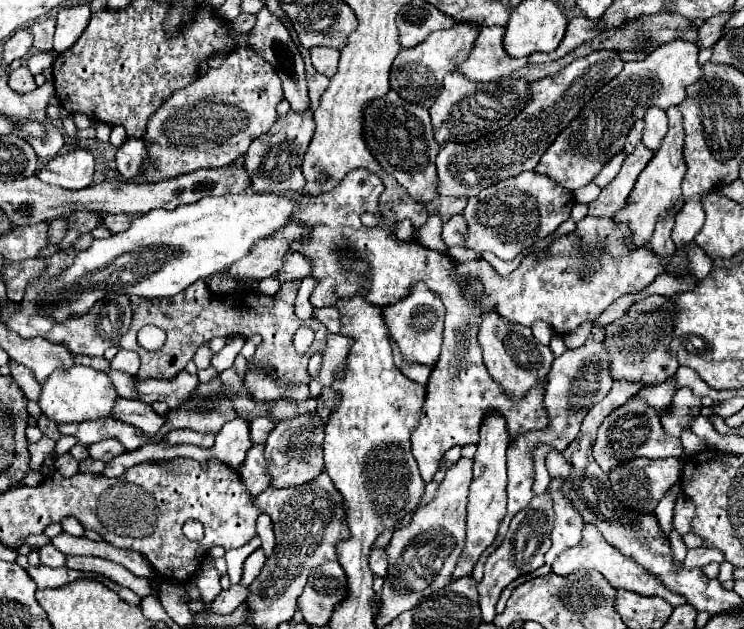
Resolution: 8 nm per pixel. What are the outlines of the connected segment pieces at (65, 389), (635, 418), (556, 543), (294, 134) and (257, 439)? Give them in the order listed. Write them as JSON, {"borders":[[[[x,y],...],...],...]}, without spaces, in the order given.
{"borders":[[[[72,365],[70,369],[56,369],[50,377],[42,381],[38,405],[42,413],[56,423],[74,423],[74,421],[80,423],[80,421],[110,417],[110,409],[116,397],[118,393],[104,373],[84,365]]],[[[632,397],[626,405],[622,405],[618,411],[614,411],[614,413],[610,413],[610,417],[606,417],[602,427],[598,429],[598,437],[596,437],[592,451],[594,451],[594,459],[600,465],[600,469],[608,473],[614,465],[626,463],[634,457],[650,457],[650,459],[682,457],[684,447],[678,437],[668,435],[662,429],[660,417],[656,415],[656,411],[652,407],[648,407],[638,397]]],[[[552,477],[548,485],[548,493],[554,505],[554,529],[552,529],[552,547],[546,553],[546,563],[552,565],[554,559],[580,543],[584,521],[572,501],[560,491],[564,485],[564,477]]],[[[288,111],[286,115],[278,117],[274,127],[258,137],[248,153],[246,153],[246,169],[250,169],[250,175],[254,177],[252,189],[254,191],[302,191],[304,187],[304,175],[302,175],[302,157],[312,141],[316,123],[312,119],[312,111],[296,113]]],[[[256,417],[252,423],[250,423],[250,433],[252,433],[252,441],[254,443],[264,443],[268,433],[274,429],[274,421],[270,417]]]]}

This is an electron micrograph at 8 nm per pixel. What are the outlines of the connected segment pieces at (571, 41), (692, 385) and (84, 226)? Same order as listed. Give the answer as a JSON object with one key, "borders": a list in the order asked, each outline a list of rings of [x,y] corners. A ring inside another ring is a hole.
{"borders":[[[[574,17],[568,23],[568,29],[566,29],[566,35],[564,35],[562,43],[554,51],[550,51],[550,53],[534,53],[534,55],[530,55],[528,57],[528,65],[562,59],[566,53],[570,53],[572,49],[576,49],[584,41],[590,41],[594,35],[598,35],[598,33],[594,33],[594,29],[590,29],[590,25],[594,25],[594,21],[590,21],[586,17]]],[[[680,367],[672,379],[676,383],[676,389],[680,387],[688,387],[696,397],[709,397],[712,400],[718,400],[722,402],[725,400],[727,394],[725,390],[710,389],[700,377],[698,373],[694,373],[692,369],[688,367]]],[[[78,211],[78,213],[72,213],[68,217],[68,231],[64,235],[64,239],[60,241],[60,249],[68,249],[76,239],[78,235],[82,233],[90,233],[94,227],[98,227],[102,221],[100,221],[100,215],[98,213],[86,213],[86,211]]]]}

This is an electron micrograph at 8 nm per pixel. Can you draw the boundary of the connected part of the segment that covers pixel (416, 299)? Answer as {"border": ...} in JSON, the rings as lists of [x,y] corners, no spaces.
{"border":[[[414,285],[412,293],[404,299],[400,299],[394,305],[382,307],[386,327],[390,333],[390,339],[398,345],[402,357],[406,363],[422,363],[422,365],[434,365],[440,355],[442,345],[442,323],[444,323],[444,305],[436,293],[430,293],[426,285]]]}

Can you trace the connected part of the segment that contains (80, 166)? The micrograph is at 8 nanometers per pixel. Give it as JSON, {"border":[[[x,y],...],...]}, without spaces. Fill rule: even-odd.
{"border":[[[74,149],[54,157],[38,177],[46,183],[60,185],[62,189],[82,189],[92,185],[94,155],[86,149]]]}

